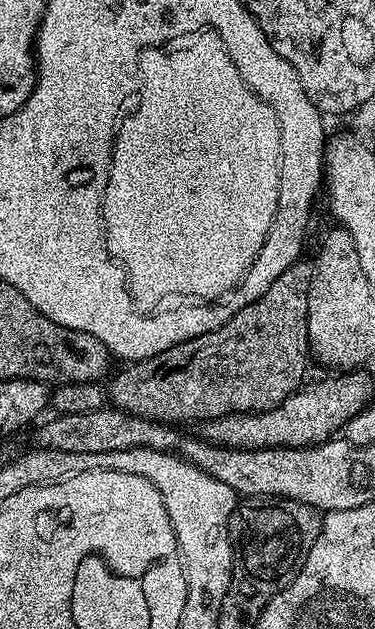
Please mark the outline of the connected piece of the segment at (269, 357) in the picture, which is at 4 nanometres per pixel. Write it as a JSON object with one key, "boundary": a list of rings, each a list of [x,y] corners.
{"boundary":[[[298,260],[291,263],[287,268],[287,272],[283,272],[283,276],[279,276],[279,280],[275,280],[275,284],[271,284],[271,288],[267,288],[267,292],[263,292],[263,296],[259,296],[259,300],[255,300],[251,304],[244,306],[239,312],[235,312],[231,316],[231,320],[227,320],[227,324],[223,324],[223,328],[219,328],[215,332],[207,332],[203,336],[195,336],[183,344],[175,344],[175,348],[167,348],[165,352],[161,352],[157,357],[147,358],[144,362],[130,363],[123,367],[125,369],[110,382],[109,386],[107,385],[108,403],[114,409],[137,415],[140,418],[151,418],[154,421],[161,421],[166,424],[181,424],[177,422],[200,424],[223,416],[231,416],[232,414],[258,414],[283,404],[283,400],[287,400],[296,390],[301,389],[306,381],[305,369],[308,368],[309,362],[311,363],[311,351],[309,349],[309,293],[311,292],[311,280],[313,279],[313,262],[305,261]]]}

